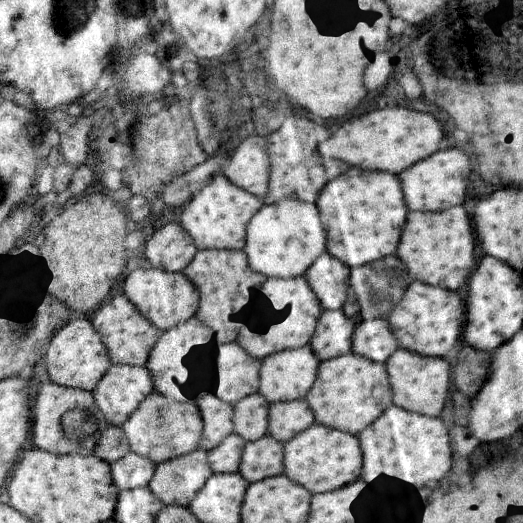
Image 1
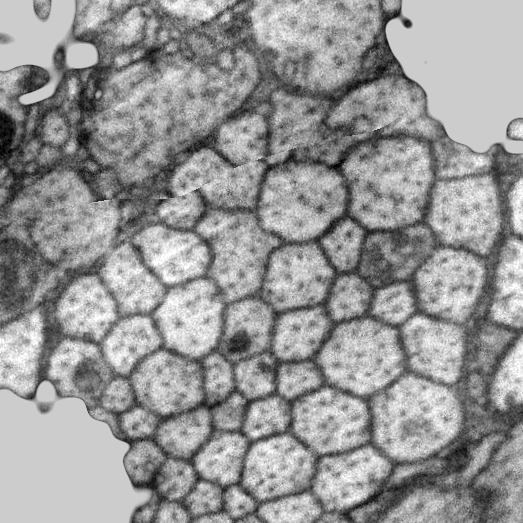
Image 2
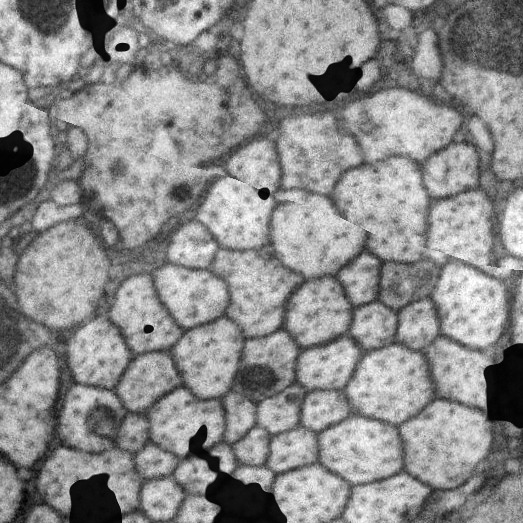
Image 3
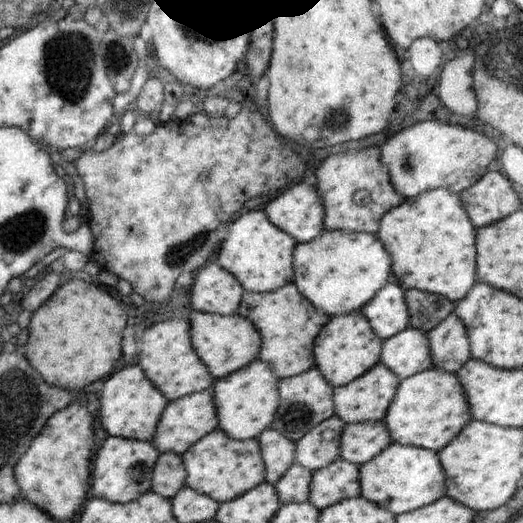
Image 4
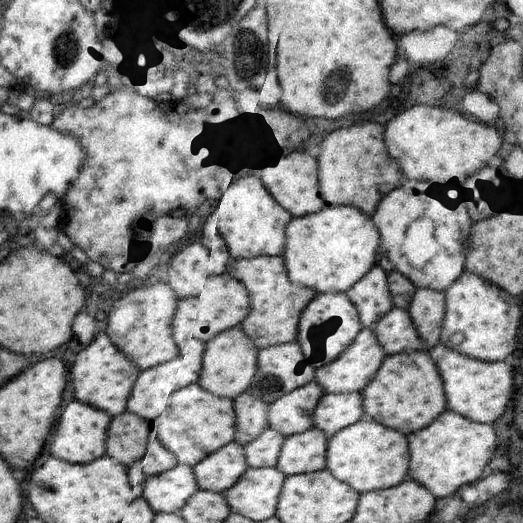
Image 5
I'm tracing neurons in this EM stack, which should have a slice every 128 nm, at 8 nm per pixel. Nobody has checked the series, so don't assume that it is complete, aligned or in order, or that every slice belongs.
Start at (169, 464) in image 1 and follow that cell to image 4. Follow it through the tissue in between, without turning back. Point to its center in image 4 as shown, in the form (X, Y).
(248, 517)

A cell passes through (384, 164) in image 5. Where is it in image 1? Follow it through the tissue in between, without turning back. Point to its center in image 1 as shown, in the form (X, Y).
(298, 171)

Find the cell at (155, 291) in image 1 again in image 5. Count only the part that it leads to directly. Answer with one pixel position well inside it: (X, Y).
(210, 305)

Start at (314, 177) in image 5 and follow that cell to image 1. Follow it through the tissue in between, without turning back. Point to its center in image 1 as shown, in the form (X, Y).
(250, 168)

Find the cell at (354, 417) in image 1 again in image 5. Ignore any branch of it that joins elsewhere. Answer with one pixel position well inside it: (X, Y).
(410, 394)

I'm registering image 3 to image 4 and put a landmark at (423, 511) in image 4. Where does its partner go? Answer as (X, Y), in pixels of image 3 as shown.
(387, 481)

